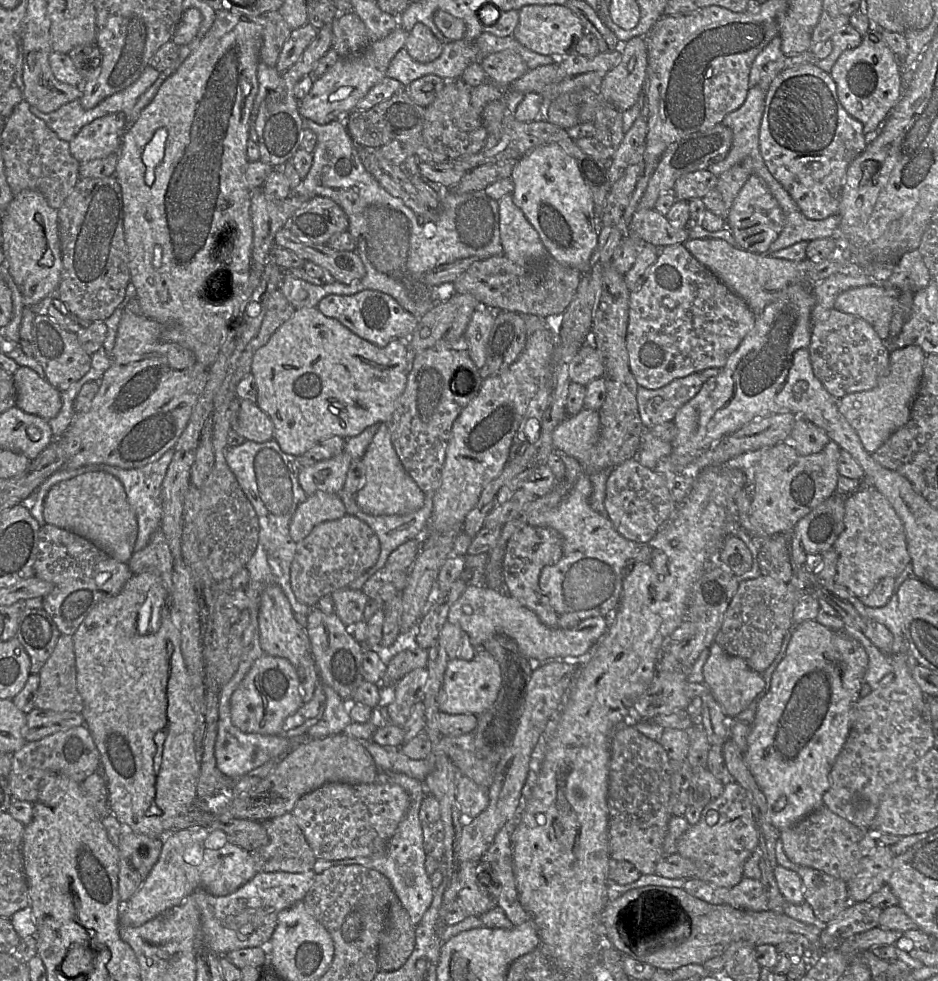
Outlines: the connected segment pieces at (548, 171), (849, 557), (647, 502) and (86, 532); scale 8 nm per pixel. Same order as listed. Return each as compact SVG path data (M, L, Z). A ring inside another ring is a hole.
M556 144L539 146L517 161L510 179L514 185L512 192L514 204L535 229L549 256L560 264L583 273L597 247L599 227L591 192L581 177L576 160Z
M861 486L845 498L844 530L833 545L838 554L834 582L857 598L867 596L885 577L897 578L911 562L903 523L874 486Z
M635 458L611 469L604 505L615 530L625 539L647 544L669 521L677 508L669 491L669 476L649 469Z
M85 472L52 486L44 500L43 517L47 524L89 540L120 562L128 564L134 553L138 534L137 518L128 502L124 486L108 472Z

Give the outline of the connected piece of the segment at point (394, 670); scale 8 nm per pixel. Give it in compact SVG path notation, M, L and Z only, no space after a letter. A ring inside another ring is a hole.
M411 644L395 653L385 666L385 672L377 684L380 688L393 687L404 675L417 668L427 668L428 649Z

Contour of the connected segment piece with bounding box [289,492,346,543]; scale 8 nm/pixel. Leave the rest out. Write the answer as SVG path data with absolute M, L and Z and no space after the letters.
M316 492L301 503L289 525L289 533L296 543L303 540L315 526L337 520L346 515L344 503L338 494Z

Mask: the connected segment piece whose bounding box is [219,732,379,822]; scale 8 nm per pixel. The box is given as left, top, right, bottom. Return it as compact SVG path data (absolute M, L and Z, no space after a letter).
M345 732L311 739L292 749L255 788L228 800L219 811L221 815L230 815L235 819L264 822L292 812L303 795L326 783L370 784L378 771L361 741Z

